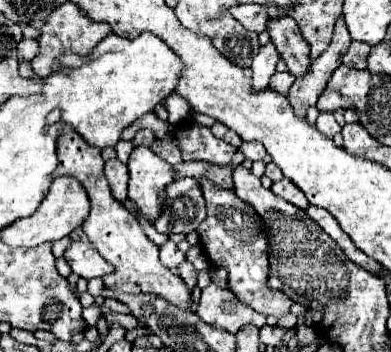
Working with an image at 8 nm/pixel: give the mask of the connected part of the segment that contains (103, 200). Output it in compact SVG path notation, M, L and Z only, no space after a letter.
M62 131L62 135L58 135L58 171L54 171L54 177L62 175L76 177L88 193L90 215L84 219L82 231L102 253L102 257L114 265L114 271L102 277L104 285L108 289L118 289L124 293L154 293L180 309L194 309L192 295L184 287L182 279L160 263L158 245L146 237L138 219L124 207L124 203L112 197L108 181L104 177L104 161L98 147L90 147L76 131Z

